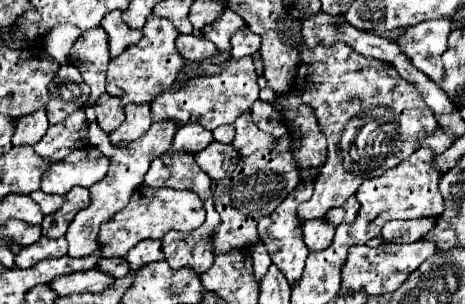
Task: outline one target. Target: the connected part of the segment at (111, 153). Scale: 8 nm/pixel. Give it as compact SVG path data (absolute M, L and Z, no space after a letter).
M175 120L153 122L151 128L147 130L147 134L141 136L139 140L135 140L131 146L115 148L111 145L108 135L99 126L89 126L87 135L89 145L105 154L111 164L109 164L107 176L89 188L89 192L91 192L91 206L87 210L81 210L75 216L75 220L69 224L69 230L67 230L65 238L69 242L69 254L71 256L75 256L75 258L89 256L97 248L95 240L97 240L97 234L99 234L99 226L107 218L111 218L111 214L115 214L115 210L121 210L123 206L127 206L131 194L143 184L143 178L145 178L151 162L155 158L163 156L165 152L169 152L173 136L175 136L175 130L177 130L177 122Z

